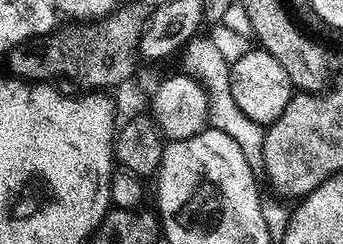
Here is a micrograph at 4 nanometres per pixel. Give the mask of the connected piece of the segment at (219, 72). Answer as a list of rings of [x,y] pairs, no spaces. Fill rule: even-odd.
[[[195,36],[186,43],[183,52],[183,55],[185,54],[184,73],[197,78],[209,92],[209,126],[219,132],[227,132],[227,136],[231,136],[231,140],[235,140],[235,144],[239,144],[239,148],[243,148],[243,157],[246,158],[247,164],[251,164],[253,171],[264,171],[263,140],[265,139],[266,127],[247,116],[243,116],[243,112],[231,97],[231,82],[229,80],[231,63],[222,57],[209,36],[201,37]]]

